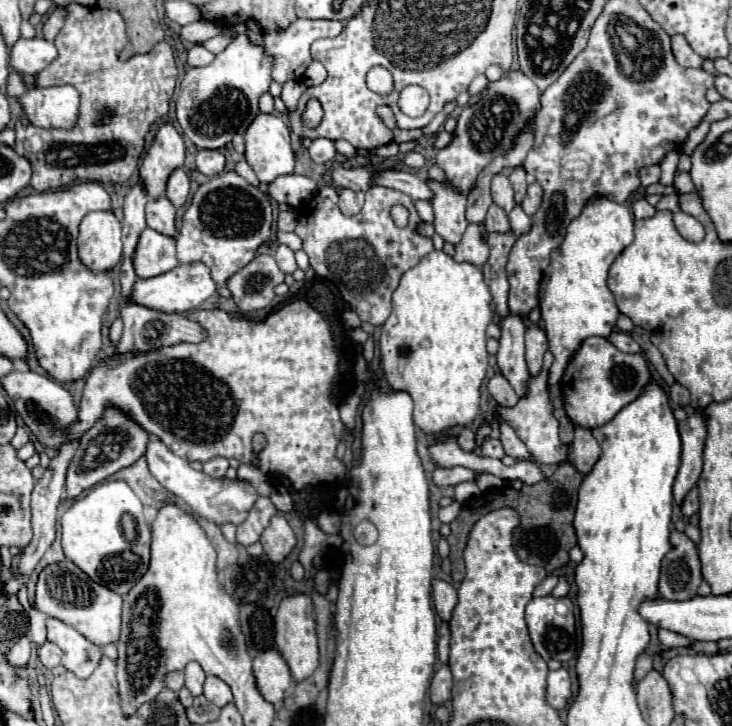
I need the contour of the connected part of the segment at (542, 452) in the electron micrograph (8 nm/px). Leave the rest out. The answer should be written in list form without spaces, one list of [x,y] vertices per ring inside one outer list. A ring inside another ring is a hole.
[[[544,354],[544,366],[538,378],[530,378],[528,386],[528,396],[522,398],[514,408],[504,408],[498,406],[498,418],[504,418],[518,434],[518,438],[528,446],[530,454],[538,464],[562,464],[568,456],[568,446],[560,440],[560,422],[554,416],[554,408],[550,402],[550,392],[548,392],[548,370],[552,366],[552,354]]]

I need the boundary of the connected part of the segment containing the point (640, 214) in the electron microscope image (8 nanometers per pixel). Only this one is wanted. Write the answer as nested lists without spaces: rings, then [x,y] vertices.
[[[636,200],[632,208],[634,208],[636,218],[652,218],[656,214],[656,208],[650,206],[646,200]]]

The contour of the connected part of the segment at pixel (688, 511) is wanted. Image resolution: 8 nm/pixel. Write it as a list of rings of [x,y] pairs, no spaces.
[[[692,488],[692,490],[688,492],[688,496],[684,498],[684,502],[682,502],[680,508],[682,508],[682,514],[688,516],[688,518],[698,512],[698,490],[696,490],[696,488]]]

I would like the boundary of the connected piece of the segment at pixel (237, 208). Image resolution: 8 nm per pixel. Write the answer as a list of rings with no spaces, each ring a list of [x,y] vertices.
[[[222,172],[196,190],[190,208],[182,218],[182,228],[176,238],[178,260],[204,262],[212,270],[212,278],[220,284],[240,272],[256,256],[256,250],[272,236],[272,204],[270,196],[248,184],[236,172]]]

